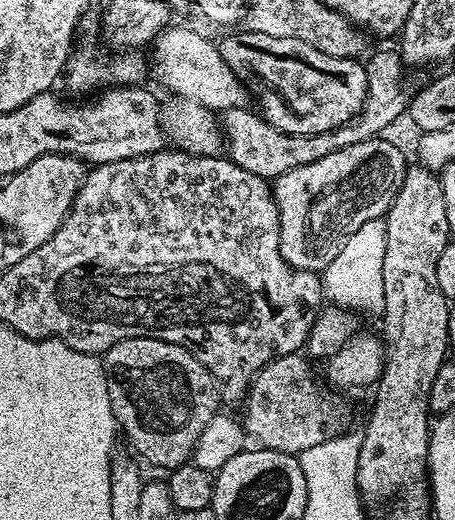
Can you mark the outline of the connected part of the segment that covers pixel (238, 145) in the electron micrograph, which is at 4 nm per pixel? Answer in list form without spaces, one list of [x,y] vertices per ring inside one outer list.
[[[399,50],[376,51],[366,59],[366,81],[368,82],[368,100],[364,103],[359,115],[346,125],[318,133],[317,135],[287,135],[268,124],[267,119],[248,111],[245,106],[231,107],[222,115],[222,134],[226,140],[226,155],[242,169],[254,173],[258,177],[275,181],[290,169],[298,169],[302,165],[310,165],[326,153],[334,153],[338,149],[346,149],[346,145],[358,145],[367,139],[375,139],[399,115],[406,111],[404,99],[404,70],[406,64]]]

